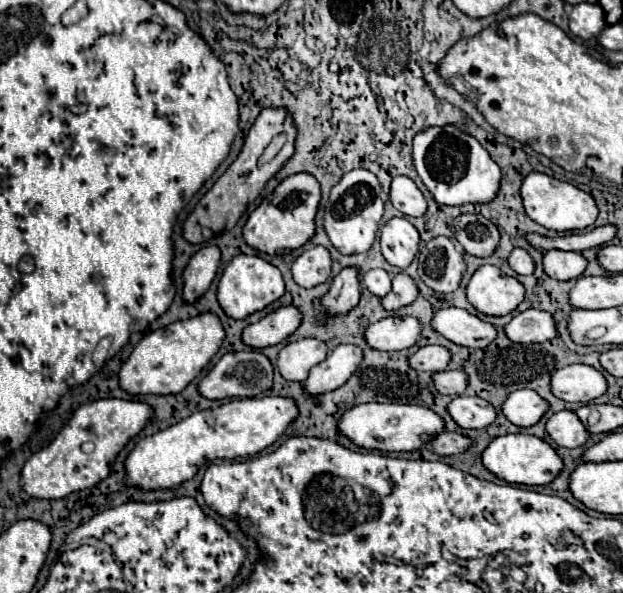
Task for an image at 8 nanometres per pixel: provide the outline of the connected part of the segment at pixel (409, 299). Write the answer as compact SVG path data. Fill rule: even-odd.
M397 273L393 277L391 293L387 297L383 297L381 303L385 309L393 311L393 309L401 309L401 307L413 303L417 299L417 295L419 295L419 289L417 289L415 281L407 273Z

